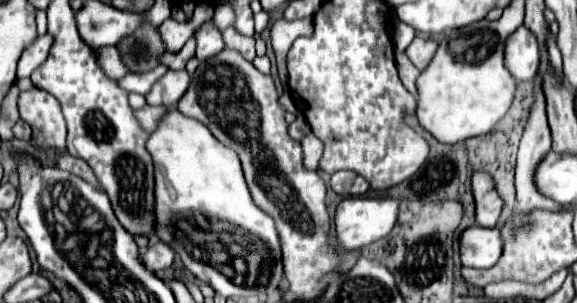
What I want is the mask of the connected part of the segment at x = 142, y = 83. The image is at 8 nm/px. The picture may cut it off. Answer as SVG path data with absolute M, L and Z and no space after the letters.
M157 66L157 68L149 70L149 72L143 72L143 74L127 74L127 76L123 76L119 82L121 82L121 86L125 86L125 90L137 92L137 94L141 94L141 96L147 96L149 90L151 90L151 86L153 86L165 72L167 72L167 66Z

